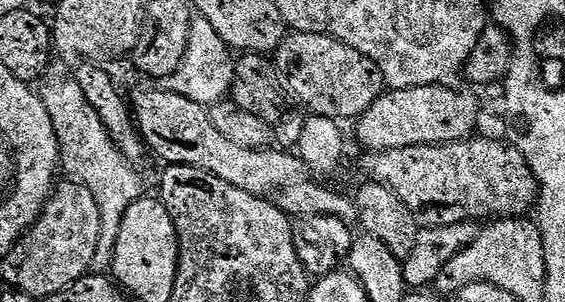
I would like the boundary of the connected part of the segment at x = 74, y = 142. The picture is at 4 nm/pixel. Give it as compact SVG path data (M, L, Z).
M54 73L38 86L37 92L49 111L49 119L53 119L62 172L70 180L89 187L89 191L93 191L97 199L97 207L101 211L101 235L96 244L97 255L93 255L90 272L107 275L112 272L117 235L121 233L121 219L125 219L125 211L129 211L129 207L133 207L133 203L137 203L140 197L144 196L143 181L135 174L136 166L127 161L125 155L116 147L105 124L85 99L78 83L74 79L66 81L61 74Z

